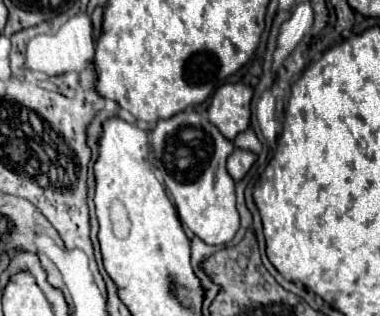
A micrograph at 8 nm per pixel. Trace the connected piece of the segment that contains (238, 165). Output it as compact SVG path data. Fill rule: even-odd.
M235 147L235 151L233 151L233 153L229 155L229 159L227 159L227 171L229 171L229 175L231 175L235 181L239 181L239 179L249 171L249 167L253 165L255 159L257 159L255 153L251 153L251 151L247 151L247 149Z

